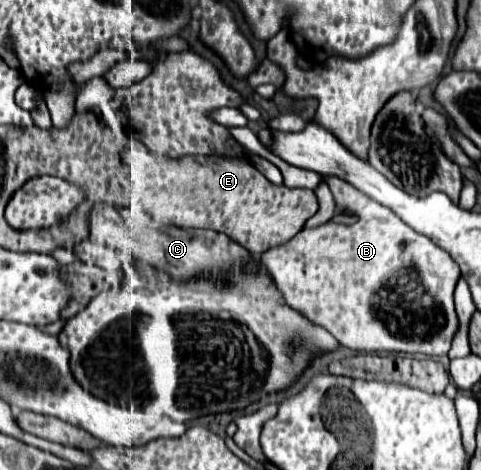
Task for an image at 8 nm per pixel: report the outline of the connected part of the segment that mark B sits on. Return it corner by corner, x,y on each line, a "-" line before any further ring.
322,177
320,185
314,191
320,209
318,215
314,215
306,223
306,227
318,227
330,221
336,213
336,205
340,211
354,211
358,215
358,221
354,225
348,225
342,233
332,233
332,247
328,243
324,243
324,247
312,247
312,241
300,241
300,245
296,247
294,237
286,245
268,249
262,255
262,263
266,263
286,303
292,309
304,313
310,321
326,327
344,347
354,351
404,351
436,357
446,355
458,331
458,317
454,311
454,289
460,279
460,267
454,263
454,259
444,249
438,249
428,237
416,233
412,227
400,221
394,211
360,193
344,179
328,177
326,183
326,177

